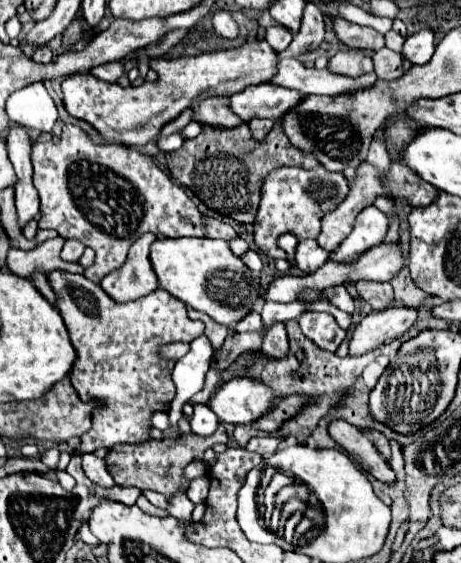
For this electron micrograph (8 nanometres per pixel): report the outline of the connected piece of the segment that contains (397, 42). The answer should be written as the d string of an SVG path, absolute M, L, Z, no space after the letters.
M390 30L384 35L384 37L385 46L387 48L396 52L401 52L405 39L400 34L398 34L394 30Z

